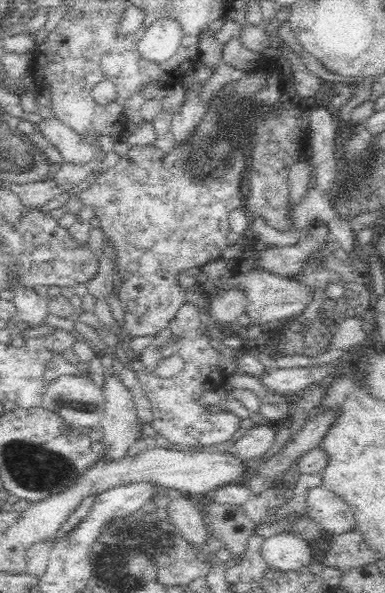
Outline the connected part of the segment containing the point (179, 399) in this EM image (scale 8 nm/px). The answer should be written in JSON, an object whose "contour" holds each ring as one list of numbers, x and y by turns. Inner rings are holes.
{"contour":[[185,301,175,315,167,321,167,325,155,333,155,338,151,347,160,349,165,347,166,352,177,353,184,359,183,371,171,379,157,378,150,374,137,374,137,379,146,396,150,401,150,406,154,415,152,424,169,441,173,443,182,443,182,445,191,445,202,448,213,447,215,443,229,441,237,430,240,418,233,413,207,414,201,406,201,402,196,401,199,395,207,390,220,389,226,383,226,374,218,366,218,352,209,344,210,337,204,330,203,321,205,317,200,314,200,310,195,304],[181,335,181,340,176,344,163,346,163,343,170,336]]}

